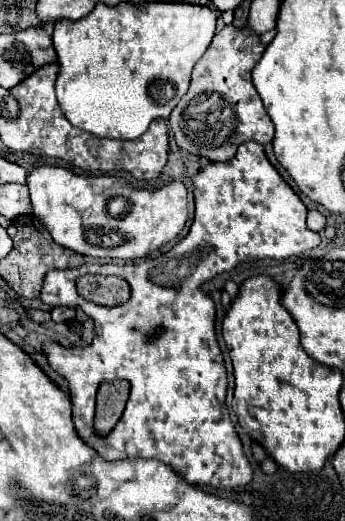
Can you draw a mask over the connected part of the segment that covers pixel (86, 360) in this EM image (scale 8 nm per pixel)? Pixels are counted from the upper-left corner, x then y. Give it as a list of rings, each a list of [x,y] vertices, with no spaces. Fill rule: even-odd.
[[[243,143],[235,153],[235,159],[227,163],[207,163],[195,177],[195,219],[185,239],[181,239],[169,253],[139,263],[127,265],[97,265],[87,263],[79,269],[49,271],[43,283],[41,301],[47,305],[55,303],[79,303],[79,307],[95,321],[93,345],[85,349],[55,351],[55,345],[47,345],[45,353],[51,367],[69,381],[73,397],[73,421],[81,439],[93,447],[105,461],[123,459],[159,459],[171,465],[193,485],[211,487],[239,487],[251,481],[251,467],[243,455],[243,445],[235,427],[229,419],[225,405],[227,373],[223,355],[215,333],[216,310],[213,300],[205,294],[200,285],[213,279],[217,273],[235,269],[243,261],[255,259],[287,259],[315,249],[321,243],[319,233],[311,231],[305,223],[307,207],[297,193],[283,181],[279,171],[269,163],[263,145]],[[85,273],[117,275],[131,285],[131,299],[117,307],[103,307],[83,297],[75,299],[75,281]],[[105,379],[127,379],[131,383],[131,395],[123,417],[111,429],[109,435],[97,435],[93,427],[95,417],[95,391]]]

